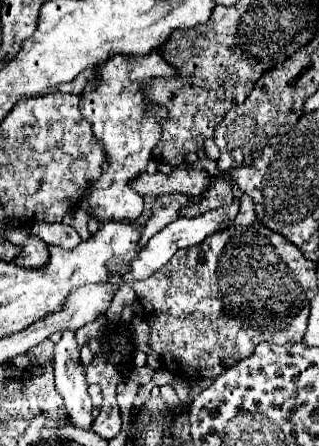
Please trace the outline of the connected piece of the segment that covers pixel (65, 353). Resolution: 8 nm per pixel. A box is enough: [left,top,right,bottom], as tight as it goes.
[55,330,93,430]

